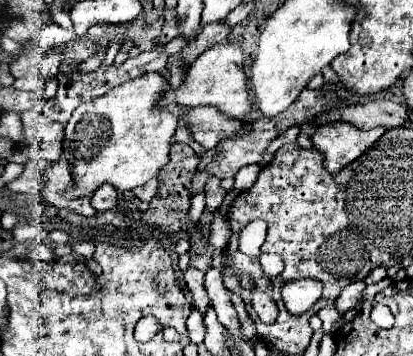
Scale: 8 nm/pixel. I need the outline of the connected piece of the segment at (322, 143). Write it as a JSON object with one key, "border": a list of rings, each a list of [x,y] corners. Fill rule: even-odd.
{"border":[[[327,122],[317,126],[313,144],[325,154],[325,166],[331,174],[339,172],[345,164],[359,158],[367,148],[371,148],[379,136],[383,136],[385,126],[371,130],[357,128],[349,122]]]}

